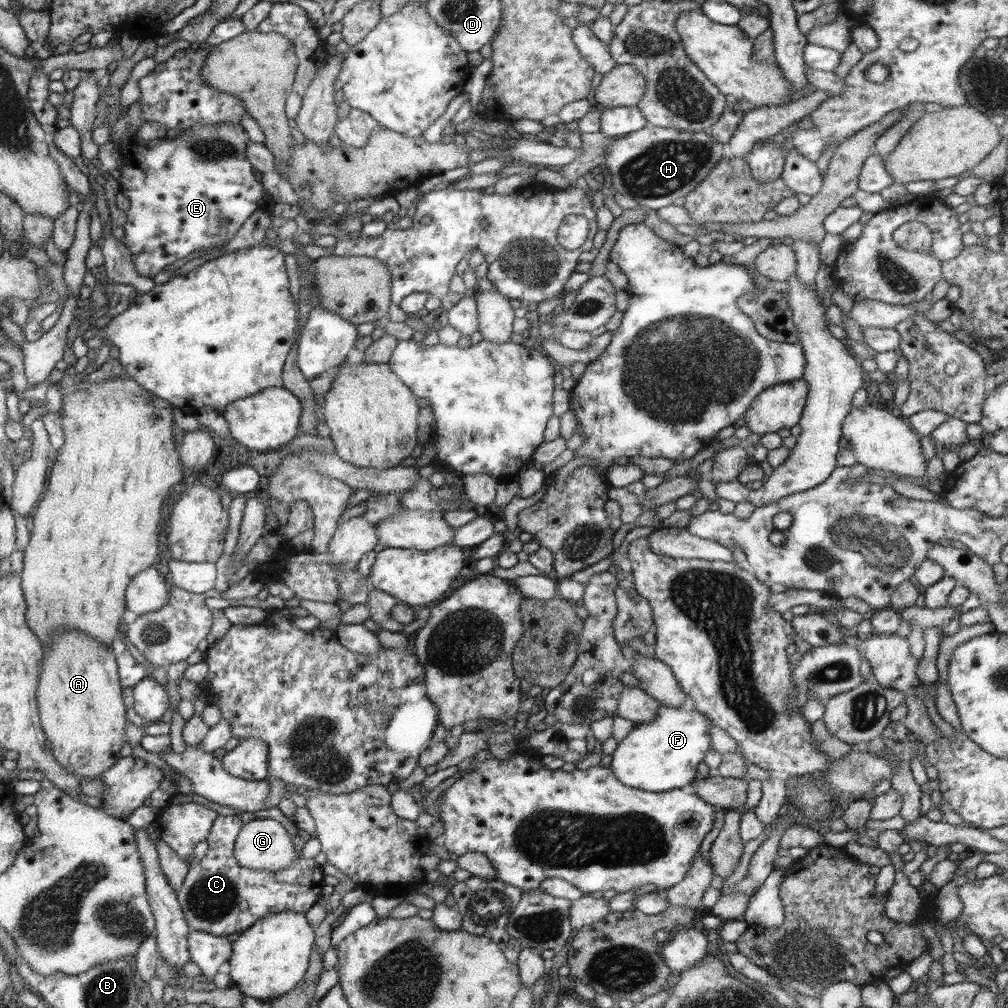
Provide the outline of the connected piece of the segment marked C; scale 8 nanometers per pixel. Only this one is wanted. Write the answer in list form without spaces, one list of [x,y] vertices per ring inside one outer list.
[[[249,813],[218,816],[207,838],[206,857],[190,866],[182,887],[176,890],[182,914],[192,931],[212,936],[242,933],[270,914],[306,912],[323,896],[324,872],[314,859],[298,857],[290,867],[276,873],[252,870],[236,863],[236,835],[253,816]]]

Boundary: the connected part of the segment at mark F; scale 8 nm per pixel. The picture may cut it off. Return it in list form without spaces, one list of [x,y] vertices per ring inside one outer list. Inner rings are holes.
[[[660,705],[658,716],[652,722],[635,724],[614,750],[610,768],[616,778],[632,788],[646,792],[666,792],[681,789],[696,779],[698,765],[702,764],[712,743],[708,729],[714,724],[690,705],[668,708]]]

